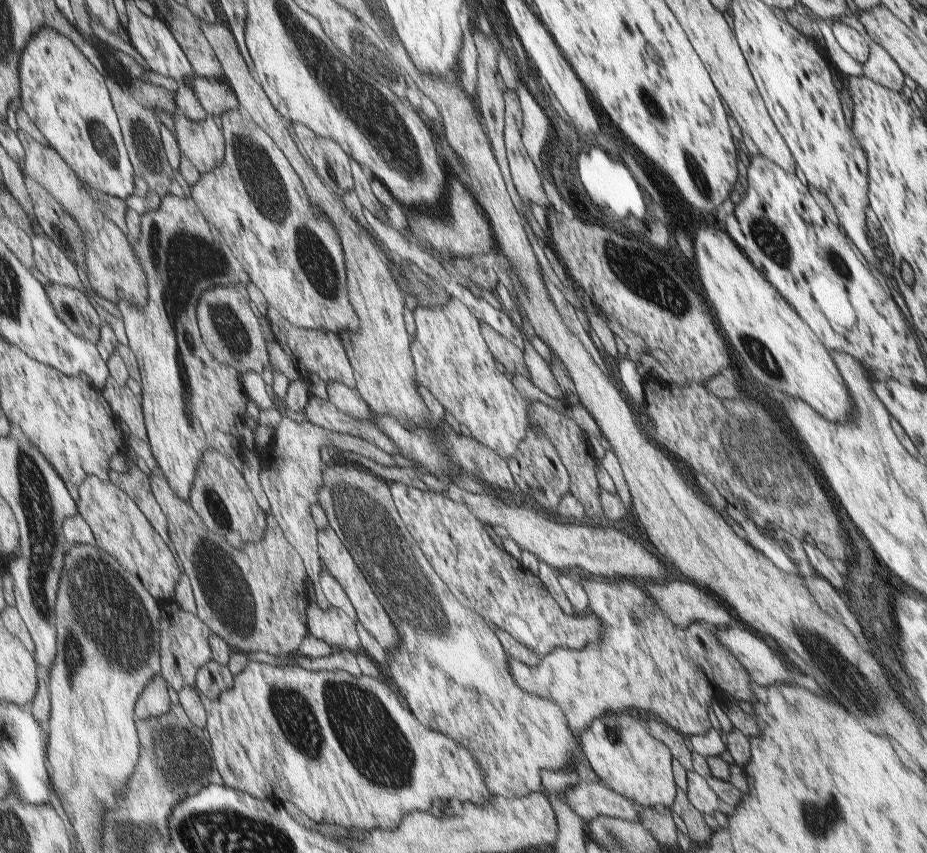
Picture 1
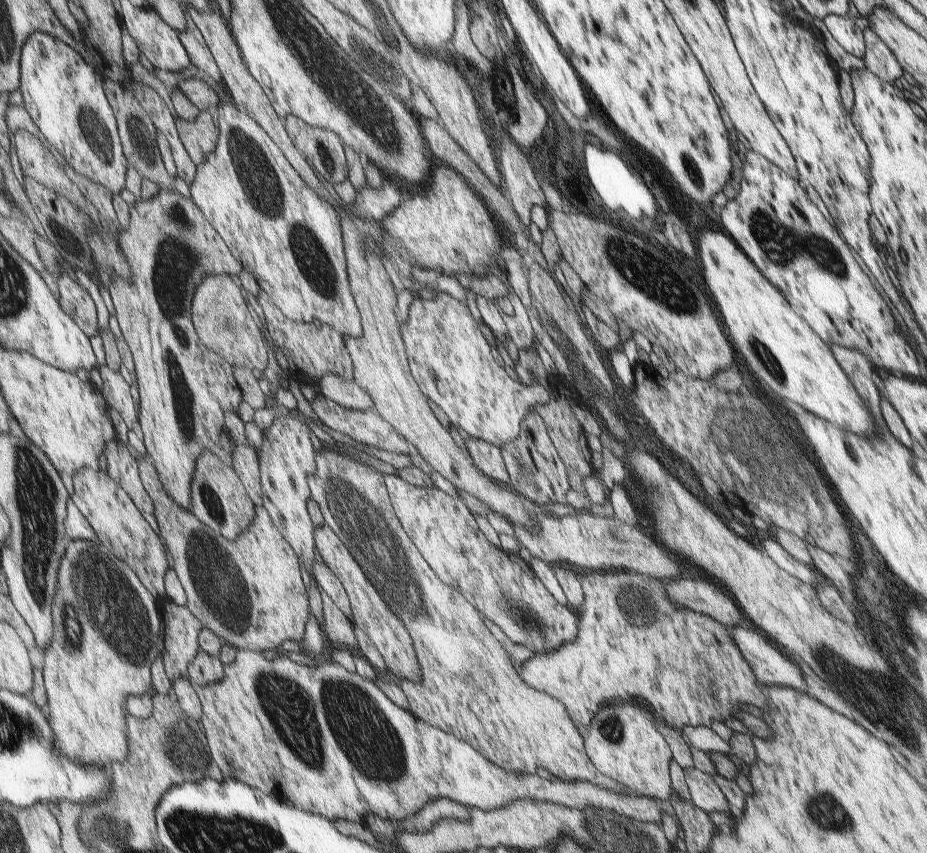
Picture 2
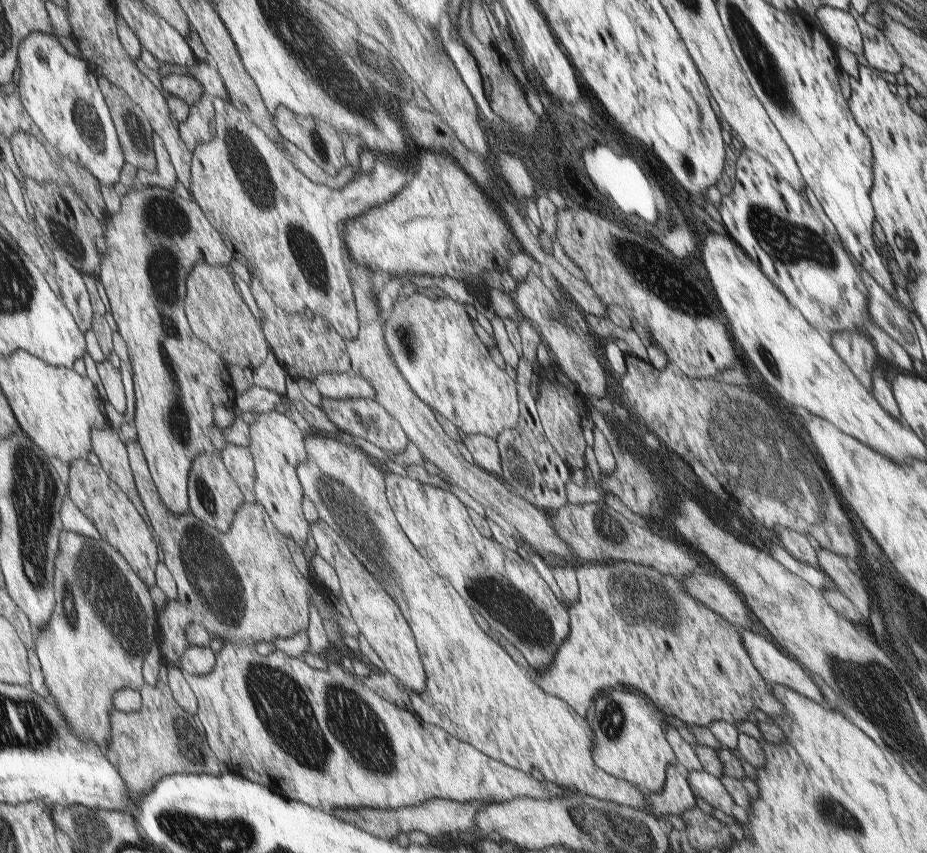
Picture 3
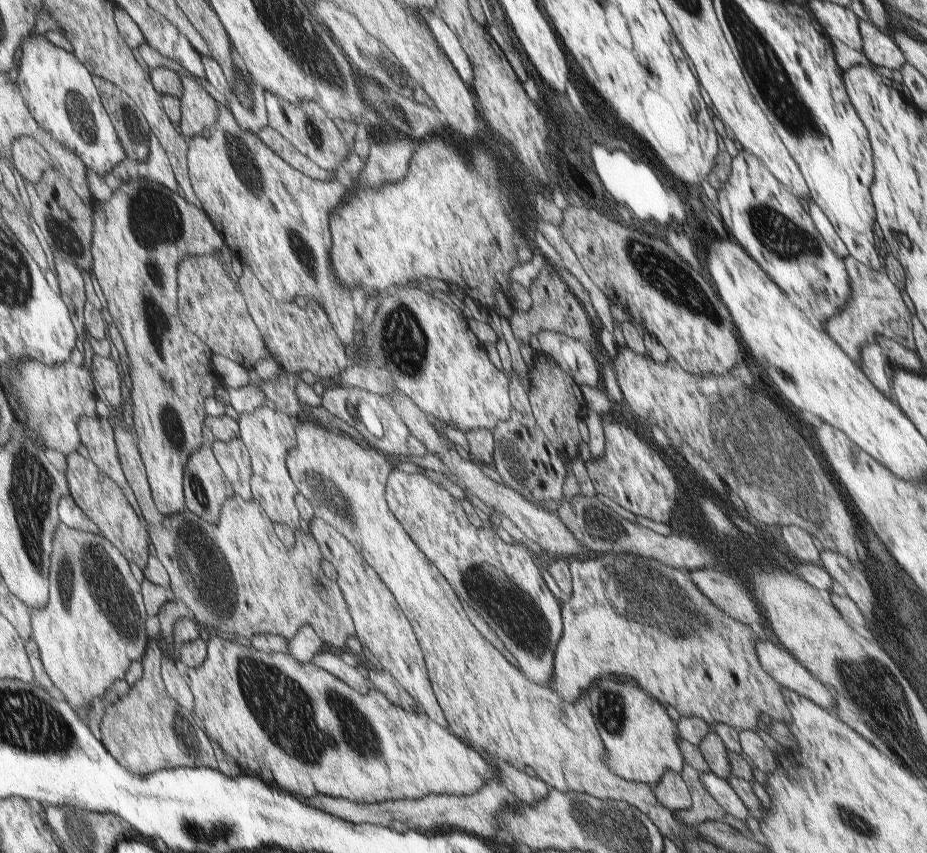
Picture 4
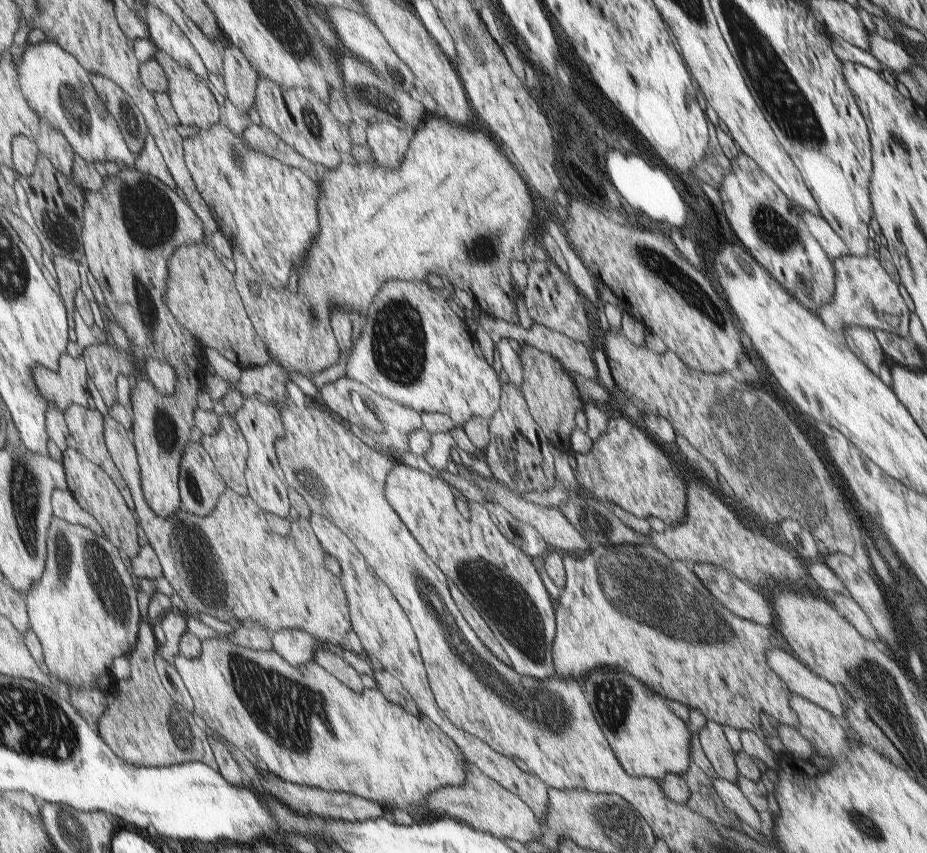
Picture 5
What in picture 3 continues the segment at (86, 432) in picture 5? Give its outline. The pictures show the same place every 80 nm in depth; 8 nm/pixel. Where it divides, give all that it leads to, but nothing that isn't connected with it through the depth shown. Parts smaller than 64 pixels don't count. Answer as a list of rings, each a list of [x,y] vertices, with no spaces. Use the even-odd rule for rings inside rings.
[[[110,424],[104,429],[94,429],[92,443],[101,466],[109,473],[109,476],[129,495],[137,510],[143,515],[145,522],[151,524],[151,518],[147,516],[143,497],[136,485],[130,454],[127,443],[117,434]]]

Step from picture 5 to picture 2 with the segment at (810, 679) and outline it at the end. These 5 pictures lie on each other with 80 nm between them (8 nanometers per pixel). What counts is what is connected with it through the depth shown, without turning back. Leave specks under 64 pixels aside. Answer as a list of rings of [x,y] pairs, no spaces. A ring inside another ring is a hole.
[[[741,626],[733,627],[729,633],[729,638],[737,645],[739,653],[755,675],[757,684],[760,684],[761,688],[765,685],[777,685],[793,687],[795,690],[806,692],[803,689],[805,685],[803,685],[802,672],[796,663],[775,650],[767,640],[763,640],[759,635],[755,630]]]

